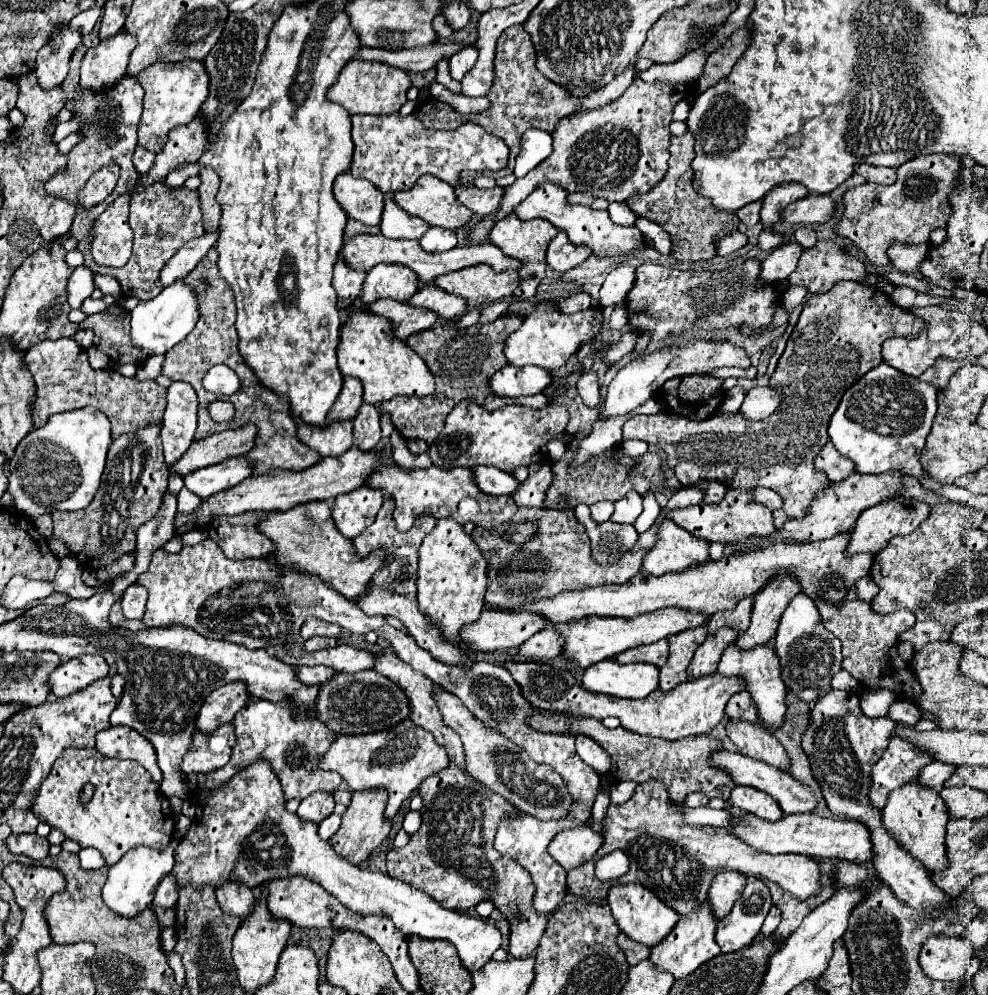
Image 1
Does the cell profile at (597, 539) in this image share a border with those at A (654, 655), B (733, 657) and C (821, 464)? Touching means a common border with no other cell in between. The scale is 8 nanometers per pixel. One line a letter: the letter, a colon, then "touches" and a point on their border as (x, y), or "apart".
A: apart
B: apart
C: apart

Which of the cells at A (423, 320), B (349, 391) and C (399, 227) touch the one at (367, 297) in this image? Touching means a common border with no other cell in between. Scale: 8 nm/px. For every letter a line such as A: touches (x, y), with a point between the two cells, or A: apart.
A: touches (388, 299)
B: apart
C: apart

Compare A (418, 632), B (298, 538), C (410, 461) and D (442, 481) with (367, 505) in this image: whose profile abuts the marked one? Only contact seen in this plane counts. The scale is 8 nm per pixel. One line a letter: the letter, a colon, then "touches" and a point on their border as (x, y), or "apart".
A: touches (372, 522)
B: touches (336, 526)
C: apart
D: touches (375, 487)

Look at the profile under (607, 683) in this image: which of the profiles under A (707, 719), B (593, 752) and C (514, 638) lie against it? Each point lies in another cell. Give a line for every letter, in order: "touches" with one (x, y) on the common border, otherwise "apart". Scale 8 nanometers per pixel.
A: touches (617, 696)
B: apart
C: apart

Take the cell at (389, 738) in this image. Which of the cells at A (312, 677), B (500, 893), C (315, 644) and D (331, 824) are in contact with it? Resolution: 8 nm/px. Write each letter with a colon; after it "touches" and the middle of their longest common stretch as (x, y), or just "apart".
A: apart
B: touches (437, 744)
C: apart
D: apart

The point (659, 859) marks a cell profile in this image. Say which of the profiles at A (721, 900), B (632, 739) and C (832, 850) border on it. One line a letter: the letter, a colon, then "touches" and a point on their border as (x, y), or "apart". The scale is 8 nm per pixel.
A: touches (720, 872)
B: touches (661, 782)
C: touches (768, 852)

